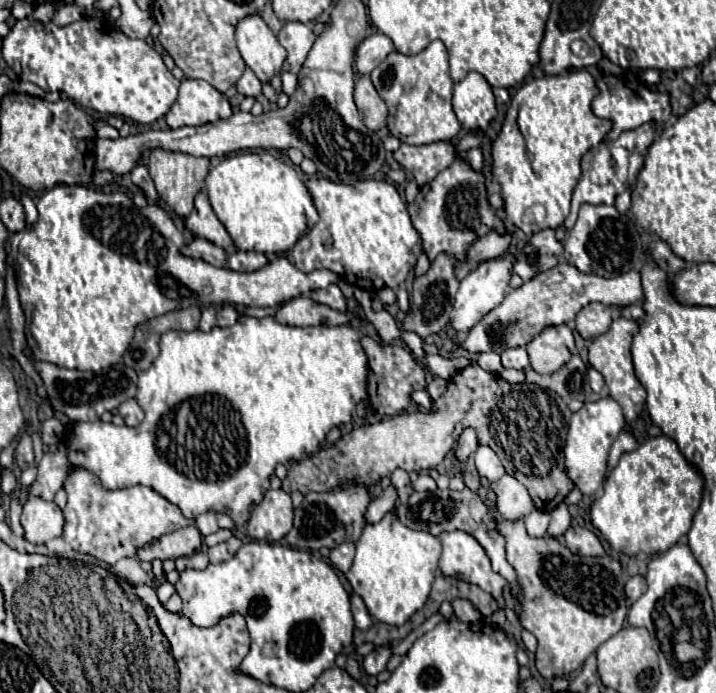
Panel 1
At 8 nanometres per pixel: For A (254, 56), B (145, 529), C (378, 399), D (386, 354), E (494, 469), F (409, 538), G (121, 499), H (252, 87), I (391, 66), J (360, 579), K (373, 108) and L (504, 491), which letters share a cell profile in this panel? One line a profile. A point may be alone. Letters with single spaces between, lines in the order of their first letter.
A
B G
C D
E
F J
H
I
K
L

